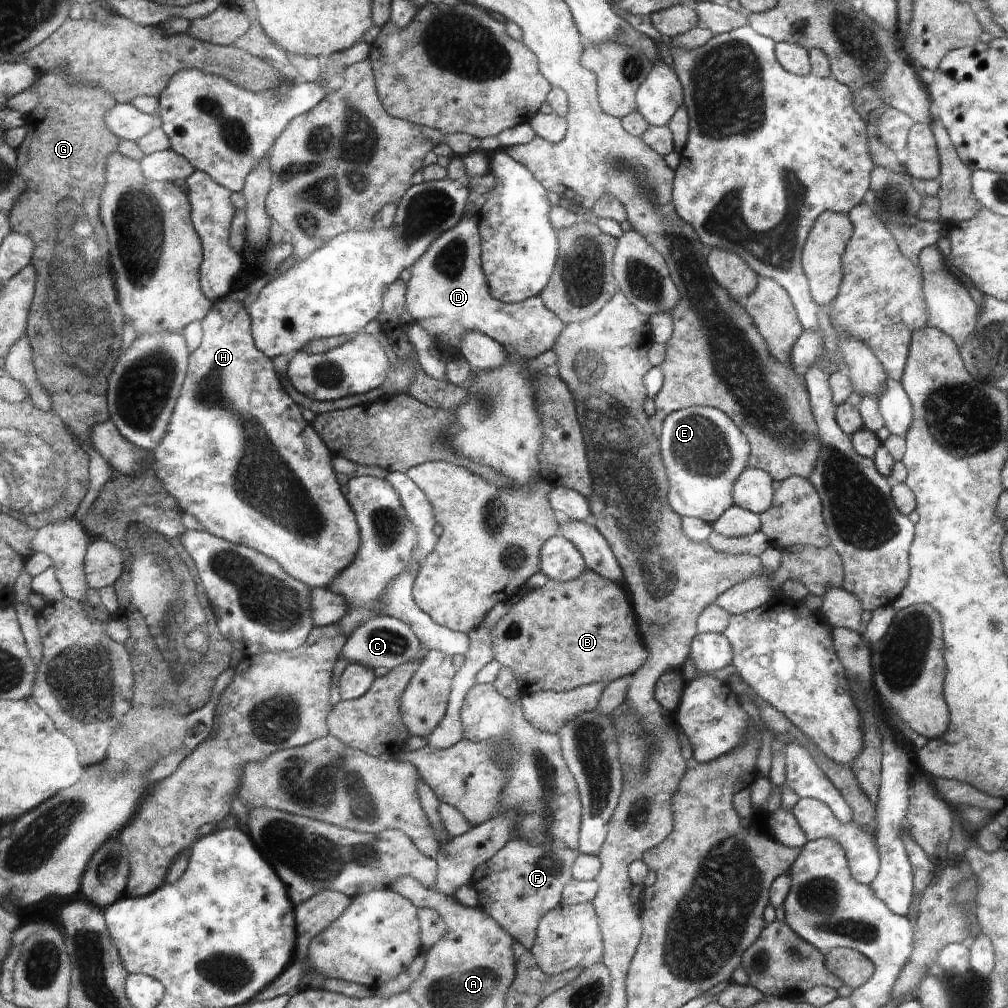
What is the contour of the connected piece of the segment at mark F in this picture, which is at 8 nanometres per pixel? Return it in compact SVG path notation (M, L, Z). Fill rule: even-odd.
M522 837L509 840L490 860L479 864L471 876L470 882L478 891L479 906L487 910L507 931L515 937L518 943L530 951L538 936L539 922L547 913L562 904L563 890L572 879L572 864L578 852L570 850L564 841L554 844L532 845Z

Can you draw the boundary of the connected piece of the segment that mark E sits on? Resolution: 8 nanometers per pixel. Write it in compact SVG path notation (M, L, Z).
M692 406L672 412L663 421L659 436L667 469L667 498L672 510L683 517L696 517L708 524L719 520L734 504L735 482L742 476L750 444L738 426L718 408Z

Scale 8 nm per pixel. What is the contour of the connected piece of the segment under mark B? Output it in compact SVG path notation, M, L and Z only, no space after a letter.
M590 569L586 570L580 578L574 579L573 581L548 579L544 586L528 590L528 592L520 598L516 598L518 604L509 607L508 612L491 626L489 633L491 636L491 647L494 659L503 667L508 667L514 671L520 688L522 688L522 693L535 693L545 690L569 691L590 683L604 682L607 684L616 679L627 679L628 687L632 684L635 674L643 668L649 659L649 654L641 642L638 642L638 636L636 636L636 618L634 618L634 612L632 612L632 608L630 608L630 604L628 604L628 598L626 598L626 594L624 594L622 588L612 588L612 586L616 585L615 582L608 580L605 576Z

